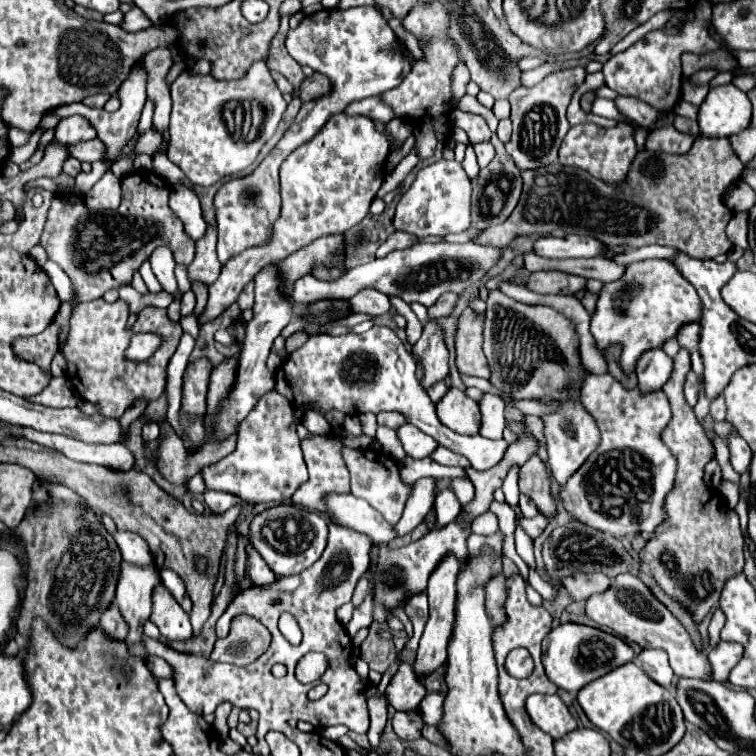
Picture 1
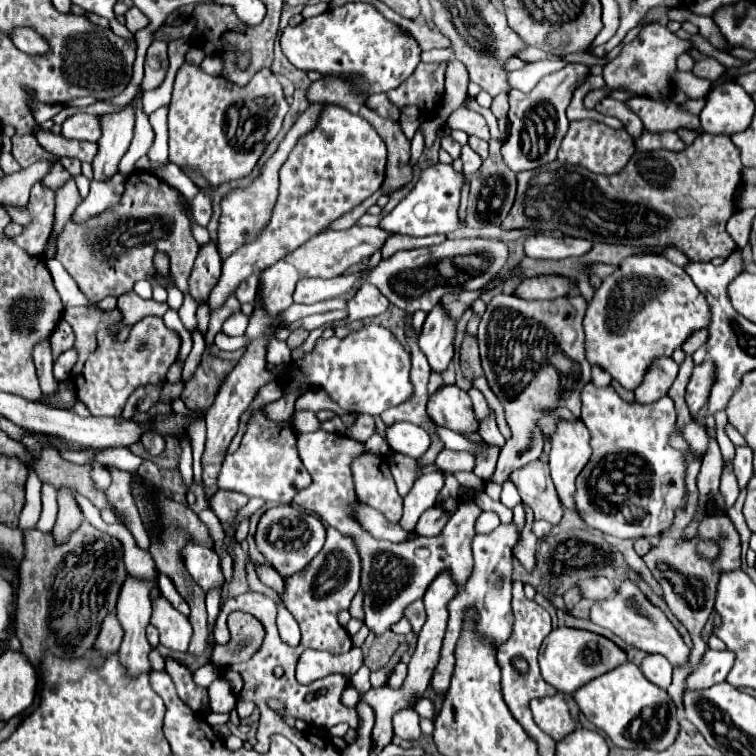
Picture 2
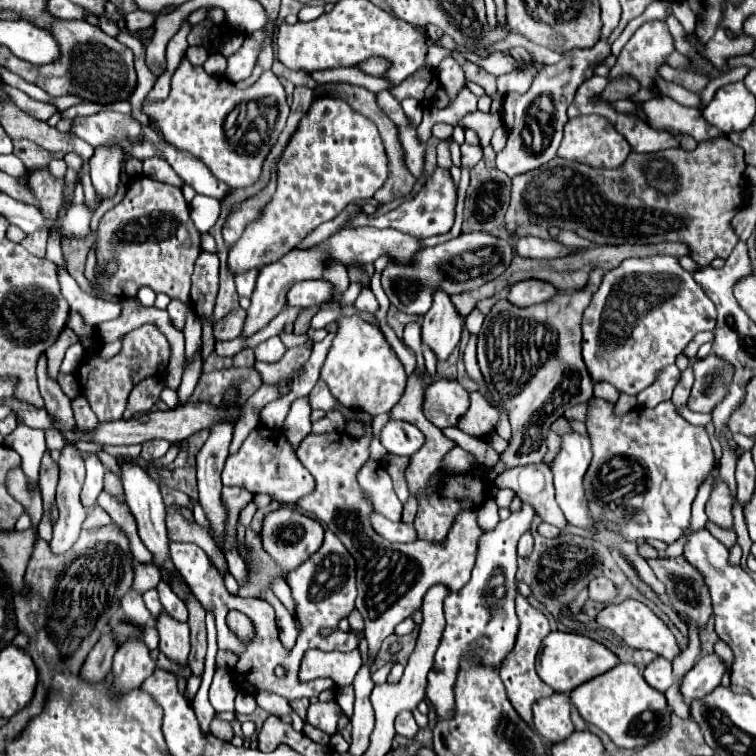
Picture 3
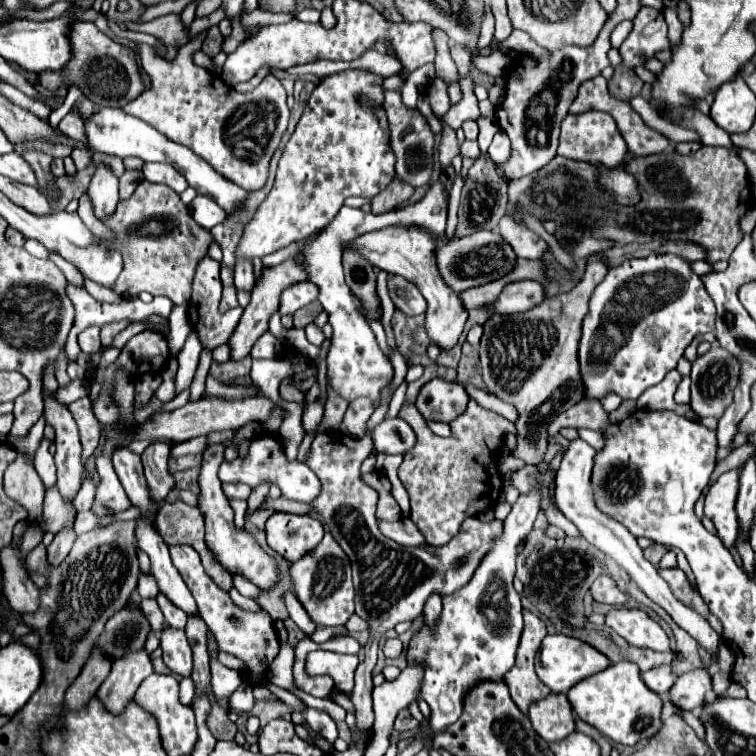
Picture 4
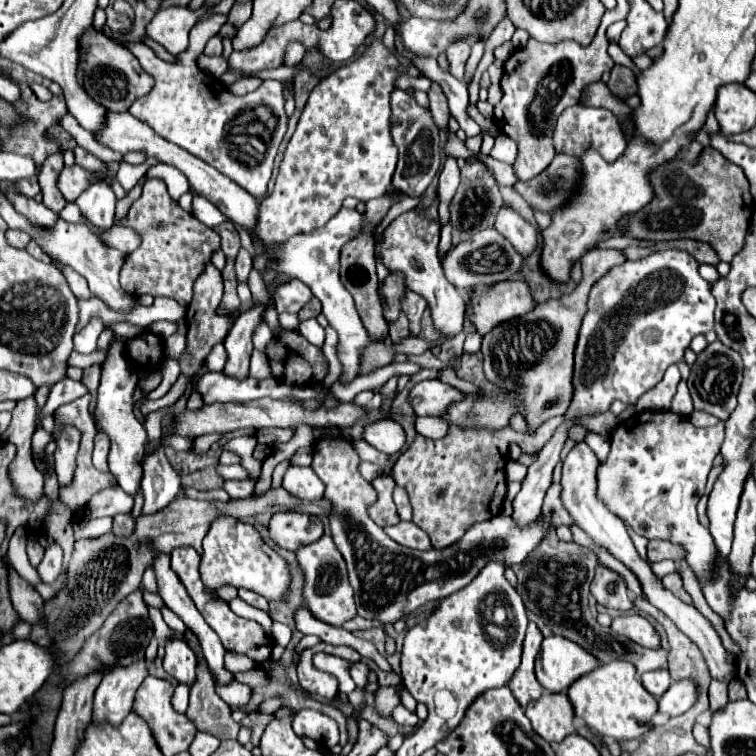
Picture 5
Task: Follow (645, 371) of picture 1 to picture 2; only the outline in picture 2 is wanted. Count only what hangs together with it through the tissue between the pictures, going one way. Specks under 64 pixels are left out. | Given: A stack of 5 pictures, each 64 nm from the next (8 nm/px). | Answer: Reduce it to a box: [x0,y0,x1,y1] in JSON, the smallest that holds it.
[636,360,678,404]

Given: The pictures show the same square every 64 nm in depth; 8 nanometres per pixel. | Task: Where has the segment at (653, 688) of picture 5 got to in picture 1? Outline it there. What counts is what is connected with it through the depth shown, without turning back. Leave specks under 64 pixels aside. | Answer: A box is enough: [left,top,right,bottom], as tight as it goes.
[636,650,674,688]

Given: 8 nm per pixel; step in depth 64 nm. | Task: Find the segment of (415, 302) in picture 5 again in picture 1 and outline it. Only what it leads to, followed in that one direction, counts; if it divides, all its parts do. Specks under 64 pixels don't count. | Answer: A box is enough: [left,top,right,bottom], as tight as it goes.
[292,242,502,308]

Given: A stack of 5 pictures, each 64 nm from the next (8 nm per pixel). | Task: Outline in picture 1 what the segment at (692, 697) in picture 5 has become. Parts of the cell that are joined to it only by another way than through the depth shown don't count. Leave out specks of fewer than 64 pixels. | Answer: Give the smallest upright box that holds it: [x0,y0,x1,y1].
[706,642,742,682]

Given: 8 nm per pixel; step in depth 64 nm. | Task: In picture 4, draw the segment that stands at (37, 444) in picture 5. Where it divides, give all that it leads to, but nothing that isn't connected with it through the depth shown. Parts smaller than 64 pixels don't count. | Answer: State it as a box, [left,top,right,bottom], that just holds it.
[34,438,56,486]

